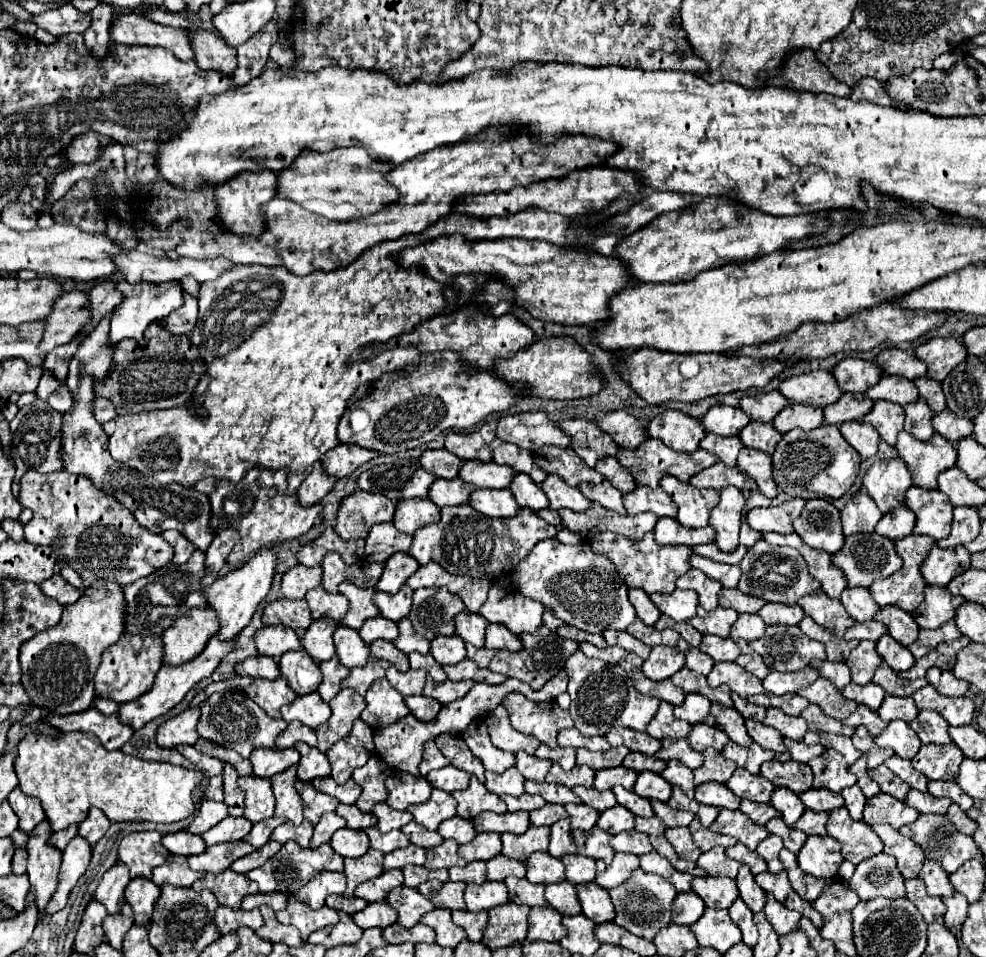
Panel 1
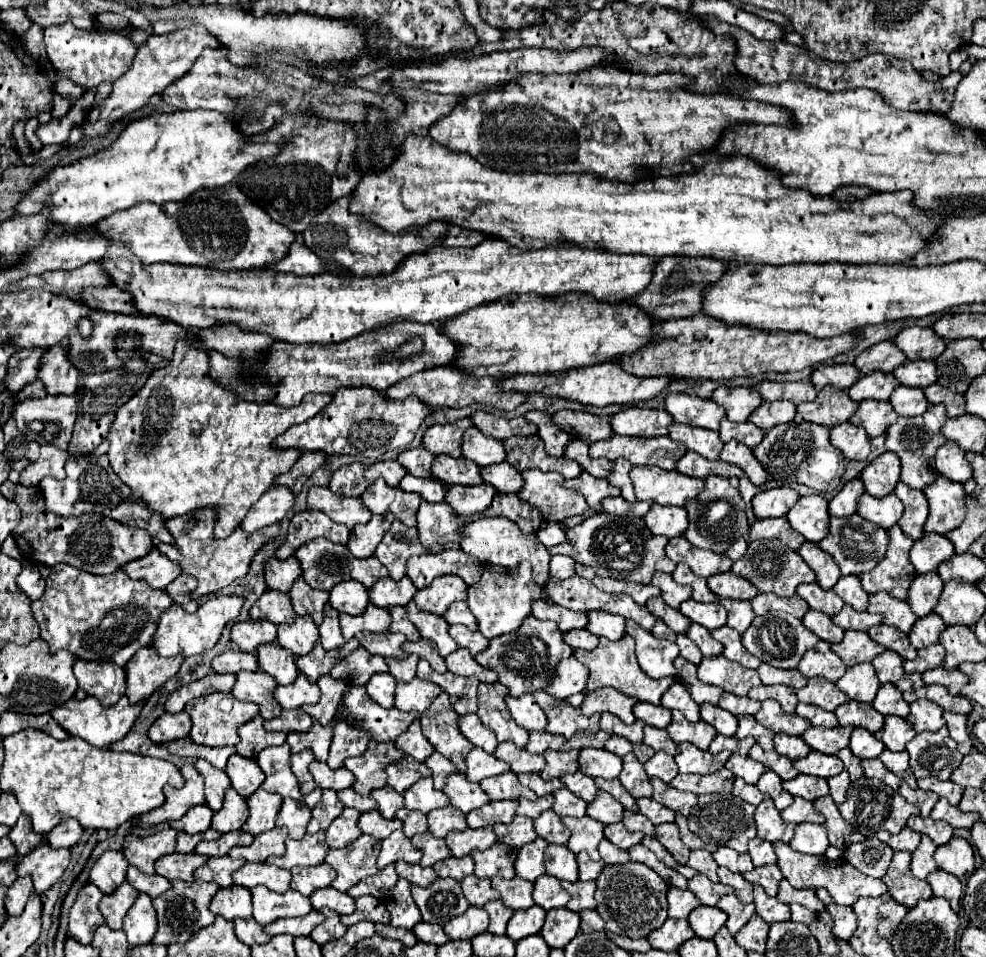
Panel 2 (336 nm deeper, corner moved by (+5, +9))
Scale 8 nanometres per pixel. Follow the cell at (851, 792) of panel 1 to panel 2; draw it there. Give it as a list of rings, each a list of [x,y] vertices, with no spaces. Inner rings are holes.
[[[843,769],[839,775],[835,775],[835,777],[831,777],[829,779],[829,787],[831,787],[831,791],[829,791],[829,795],[833,797],[833,801],[839,805],[839,803],[843,803],[845,799],[847,799],[847,791],[849,791],[849,785],[851,785],[851,781],[849,781],[849,773]]]

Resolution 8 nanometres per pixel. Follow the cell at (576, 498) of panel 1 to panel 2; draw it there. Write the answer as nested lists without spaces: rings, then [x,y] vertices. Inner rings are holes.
[[[529,469],[521,473],[525,487],[519,497],[541,511],[545,521],[563,521],[571,515],[581,515],[589,505],[577,489],[563,489],[561,473],[545,473]]]

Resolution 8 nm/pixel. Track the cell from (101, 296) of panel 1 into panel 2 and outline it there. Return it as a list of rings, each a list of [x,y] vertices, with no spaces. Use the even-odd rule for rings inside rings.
[[[19,349],[15,355],[11,355],[9,359],[9,373],[5,379],[5,387],[11,393],[21,391],[27,383],[33,383],[39,375],[39,367],[43,361],[43,357],[47,355],[49,349]]]

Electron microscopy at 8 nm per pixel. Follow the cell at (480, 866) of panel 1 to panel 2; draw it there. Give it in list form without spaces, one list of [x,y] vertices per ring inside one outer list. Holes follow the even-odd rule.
[[[467,855],[467,857],[449,857],[449,859],[443,859],[439,863],[433,865],[433,869],[437,871],[439,877],[453,877],[457,881],[463,881],[467,875],[473,875],[475,871],[475,863],[473,859]]]

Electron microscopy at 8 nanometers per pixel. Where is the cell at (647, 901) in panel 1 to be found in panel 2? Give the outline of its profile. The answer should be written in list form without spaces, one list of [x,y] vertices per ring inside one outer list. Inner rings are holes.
[[[643,863],[607,865],[597,879],[595,901],[599,915],[605,919],[605,929],[615,935],[627,935],[631,939],[647,937],[667,919],[667,883]]]

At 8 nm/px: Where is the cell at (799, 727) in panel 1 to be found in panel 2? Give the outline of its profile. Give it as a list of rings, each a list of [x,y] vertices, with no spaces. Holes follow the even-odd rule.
[[[773,699],[761,703],[761,709],[755,713],[755,719],[773,733],[785,733],[785,735],[803,735],[805,729],[809,727],[807,719],[795,713],[785,713],[781,705]]]

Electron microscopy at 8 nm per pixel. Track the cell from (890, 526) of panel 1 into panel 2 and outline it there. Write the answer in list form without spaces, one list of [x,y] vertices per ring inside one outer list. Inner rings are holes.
[[[865,493],[857,505],[857,513],[863,519],[867,519],[883,529],[891,529],[903,515],[903,503],[897,499],[895,493],[883,497],[883,499],[877,499],[877,497],[871,497],[869,493]]]

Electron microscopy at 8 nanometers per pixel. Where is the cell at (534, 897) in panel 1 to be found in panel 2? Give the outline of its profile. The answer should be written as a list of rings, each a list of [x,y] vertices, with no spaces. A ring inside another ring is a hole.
[[[493,877],[493,887],[501,891],[501,901],[511,907],[511,909],[527,909],[533,903],[533,887],[535,883],[525,881],[521,877],[513,877],[513,879],[503,879],[503,877]]]

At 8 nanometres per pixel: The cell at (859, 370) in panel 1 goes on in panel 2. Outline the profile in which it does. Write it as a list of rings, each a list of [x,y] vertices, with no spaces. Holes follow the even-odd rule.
[[[825,365],[813,371],[811,375],[811,383],[821,389],[825,385],[831,385],[835,389],[849,389],[857,379],[861,377],[859,369],[855,369],[855,365]]]

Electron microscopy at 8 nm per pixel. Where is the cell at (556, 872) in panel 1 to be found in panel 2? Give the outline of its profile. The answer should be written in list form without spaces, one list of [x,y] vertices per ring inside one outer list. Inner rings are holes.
[[[537,837],[533,843],[523,845],[515,861],[515,873],[527,881],[541,877],[545,873],[545,849],[547,841],[543,841],[543,837]]]

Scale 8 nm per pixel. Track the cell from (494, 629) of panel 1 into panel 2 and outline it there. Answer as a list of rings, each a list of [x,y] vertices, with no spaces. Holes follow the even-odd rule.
[[[523,561],[523,565],[519,565],[515,569],[485,567],[485,573],[479,579],[479,583],[469,587],[467,605],[479,623],[481,635],[487,639],[493,639],[493,637],[519,629],[523,619],[527,615],[531,615],[531,603],[541,597],[543,597],[543,589],[533,581],[531,565],[527,565],[527,561]]]

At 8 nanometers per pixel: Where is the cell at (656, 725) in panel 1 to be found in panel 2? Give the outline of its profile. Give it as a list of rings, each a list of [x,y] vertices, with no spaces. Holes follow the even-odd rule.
[[[637,703],[633,707],[633,713],[637,719],[645,721],[647,725],[665,729],[671,723],[671,711],[661,707],[661,705],[651,705],[651,703]]]

